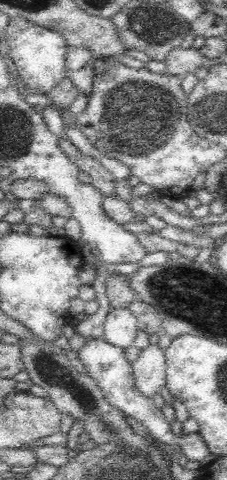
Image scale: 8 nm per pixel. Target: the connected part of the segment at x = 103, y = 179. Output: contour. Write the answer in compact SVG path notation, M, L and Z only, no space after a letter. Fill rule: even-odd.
M68 139L61 140L61 147L79 170L82 170L82 172L85 172L92 178L91 185L97 188L103 196L115 194L114 182L116 179L100 161L78 150Z

